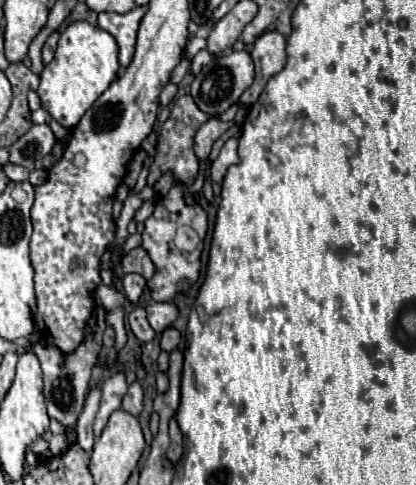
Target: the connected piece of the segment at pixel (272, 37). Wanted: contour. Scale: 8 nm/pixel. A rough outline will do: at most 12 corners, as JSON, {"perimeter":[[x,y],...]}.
{"perimeter":[[276,31],[256,39],[256,77],[240,103],[256,103],[266,81],[286,63],[286,39]]}

